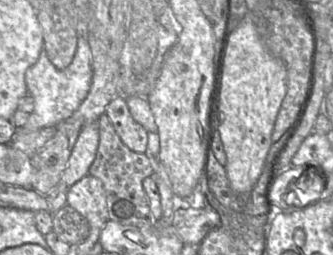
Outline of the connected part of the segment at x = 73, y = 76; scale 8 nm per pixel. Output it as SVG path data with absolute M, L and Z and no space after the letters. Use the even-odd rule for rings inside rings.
M85 36L78 37L77 48L71 64L58 70L49 60L43 47L38 61L27 69L25 82L29 95L34 99L34 110L26 124L17 131L36 131L41 128L57 126L68 119L87 97L92 82L92 53Z

